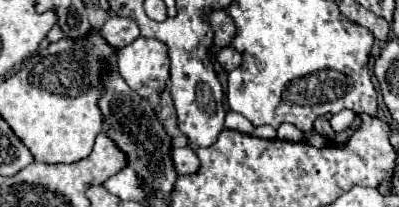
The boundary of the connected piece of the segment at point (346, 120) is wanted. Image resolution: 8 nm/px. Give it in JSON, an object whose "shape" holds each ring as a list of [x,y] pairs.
{"shape":[[[343,110],[330,119],[330,125],[336,133],[345,131],[352,124],[355,113],[351,110]]]}

